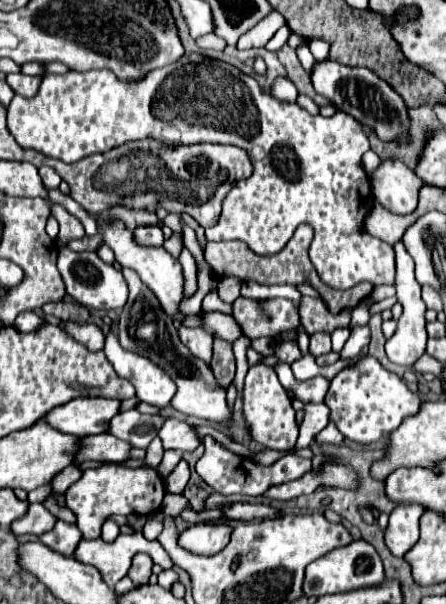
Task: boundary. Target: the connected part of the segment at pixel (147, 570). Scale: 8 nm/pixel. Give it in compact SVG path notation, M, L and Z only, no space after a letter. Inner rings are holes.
M138 553L138 555L134 557L134 563L132 563L132 569L130 569L128 577L134 581L136 587L148 583L148 579L150 579L150 575L152 575L152 565L154 565L154 563L152 563L152 559L150 559L146 553Z

